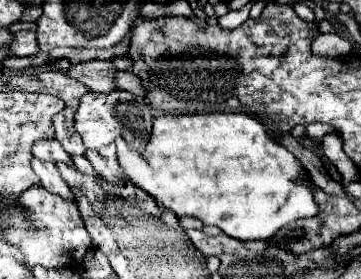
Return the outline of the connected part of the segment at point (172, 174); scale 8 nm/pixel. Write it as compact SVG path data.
M167 113L167 115L161 115L161 117L157 117L157 119L153 121L151 137L149 137L149 141L145 143L145 147L143 147L141 153L139 153L137 149L127 149L127 141L121 139L121 137L115 139L115 145L117 145L117 161L119 161L121 169L123 169L123 173L125 173L137 187L141 187L143 191L147 191L147 193L155 199L155 203L157 203L159 207L173 211L179 219L183 219L183 217L195 217L195 219L201 219L203 225L215 225L215 227L219 227L223 233L227 233L229 237L235 237L235 239L241 239L241 241L271 239L271 237L273 237L281 227L285 227L287 223L297 221L297 219L301 219L301 217L315 217L315 215L319 213L319 207L317 207L317 203L315 203L315 199L313 199L313 191L311 191L309 187L303 187L303 185L297 185L297 183L295 183L299 177L305 177L305 175L307 175L305 169L303 169L303 165L299 163L299 159L297 159L293 153L289 153L283 145L277 145L277 143L265 133L265 127L261 125L259 119L249 117L249 115L245 115L245 113L195 113L195 115L191 115L191 113L181 113L181 115L171 115L171 113Z

